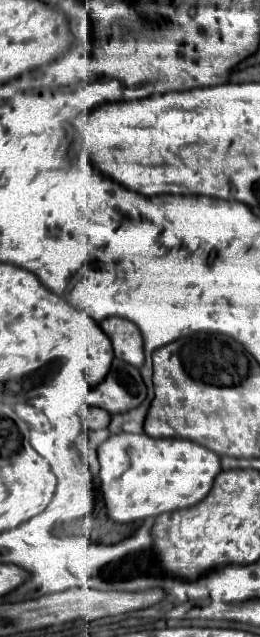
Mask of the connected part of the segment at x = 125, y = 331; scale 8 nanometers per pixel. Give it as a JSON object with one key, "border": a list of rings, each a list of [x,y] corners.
{"border":[[[108,317],[100,321],[102,331],[110,337],[114,355],[134,367],[142,367],[144,351],[142,351],[142,335],[134,323],[122,317]]]}

